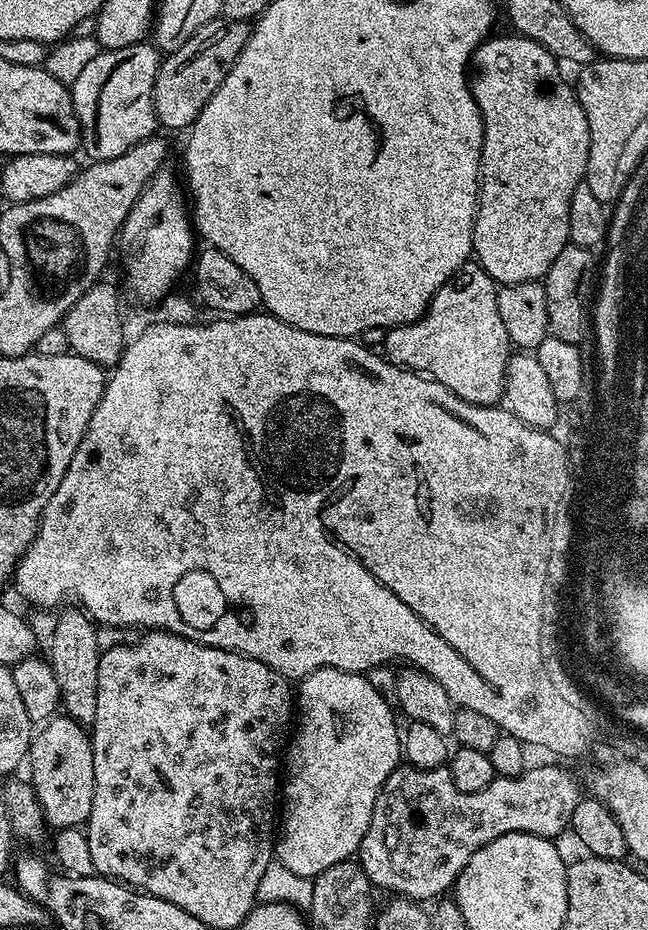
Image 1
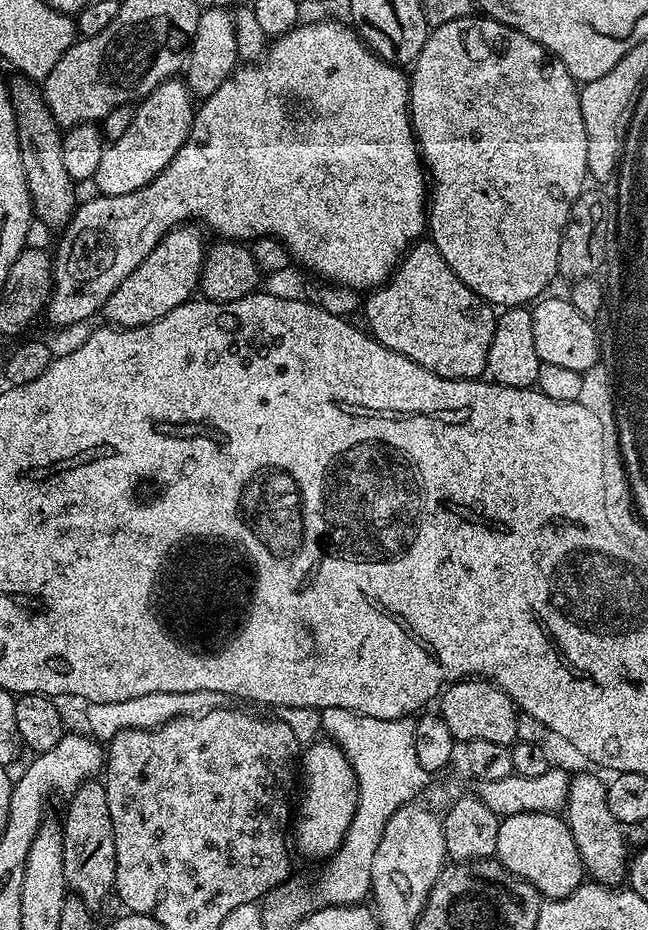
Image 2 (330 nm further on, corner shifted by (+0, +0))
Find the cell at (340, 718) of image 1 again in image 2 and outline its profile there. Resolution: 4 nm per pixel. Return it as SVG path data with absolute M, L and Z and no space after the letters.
M317 738L303 749L302 784L303 780L304 789L301 792L299 789L298 803L294 808L294 848L312 860L323 861L339 850L344 843L346 830L350 830L350 822L354 822L354 810L358 806L358 782L346 754L334 740L327 738Z

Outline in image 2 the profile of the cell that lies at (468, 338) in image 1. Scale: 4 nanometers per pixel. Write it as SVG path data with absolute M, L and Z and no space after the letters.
M421 238L411 245L395 272L379 288L369 291L367 296L362 304L362 315L368 319L367 331L382 346L410 358L444 380L478 380L487 373L497 313L493 305L454 275L431 239Z

